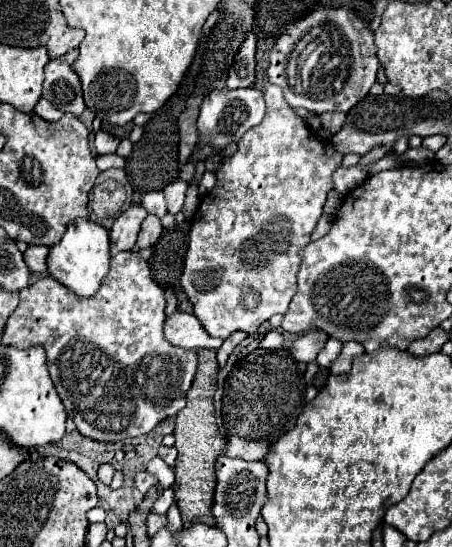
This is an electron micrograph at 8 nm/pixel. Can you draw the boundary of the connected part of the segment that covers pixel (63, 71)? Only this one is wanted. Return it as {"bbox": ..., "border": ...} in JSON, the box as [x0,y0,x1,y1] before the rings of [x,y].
{"bbox":[43,50,85,116],"border":[[[77,50],[67,52],[61,58],[51,60],[45,66],[45,84],[43,98],[47,98],[55,108],[79,116],[85,110],[81,80],[71,68],[77,60]]]}

